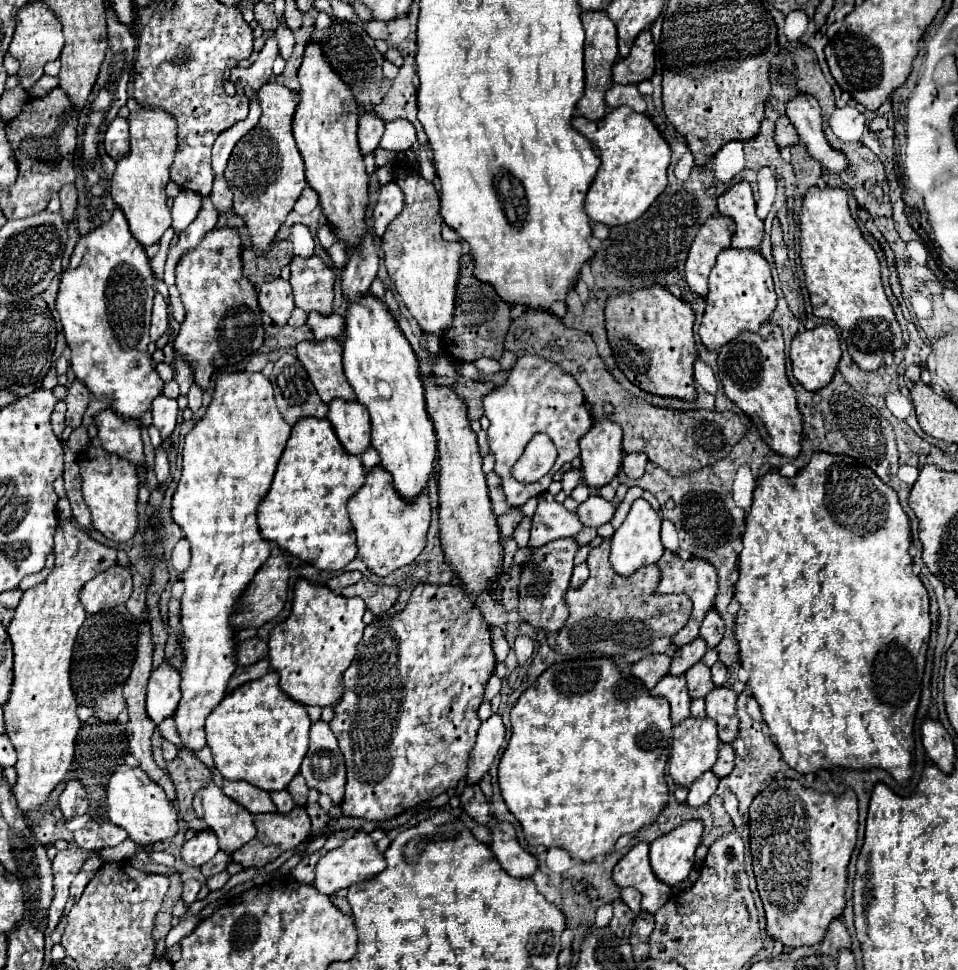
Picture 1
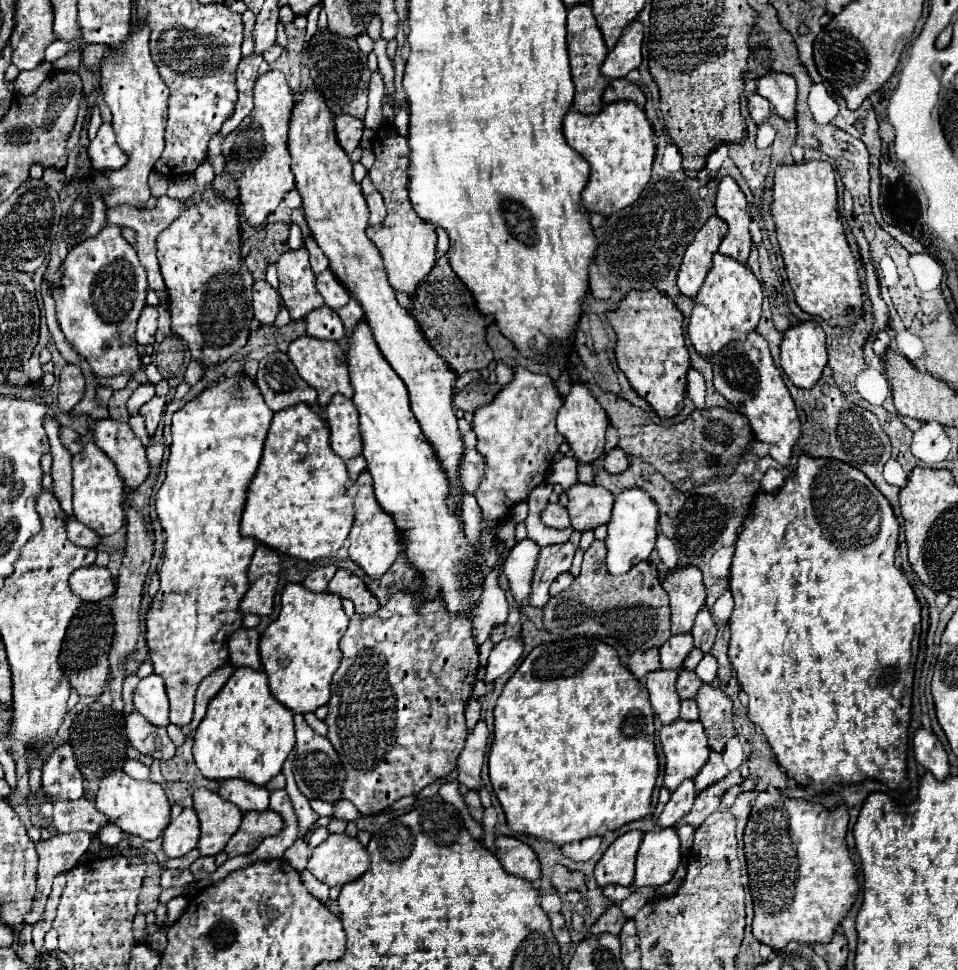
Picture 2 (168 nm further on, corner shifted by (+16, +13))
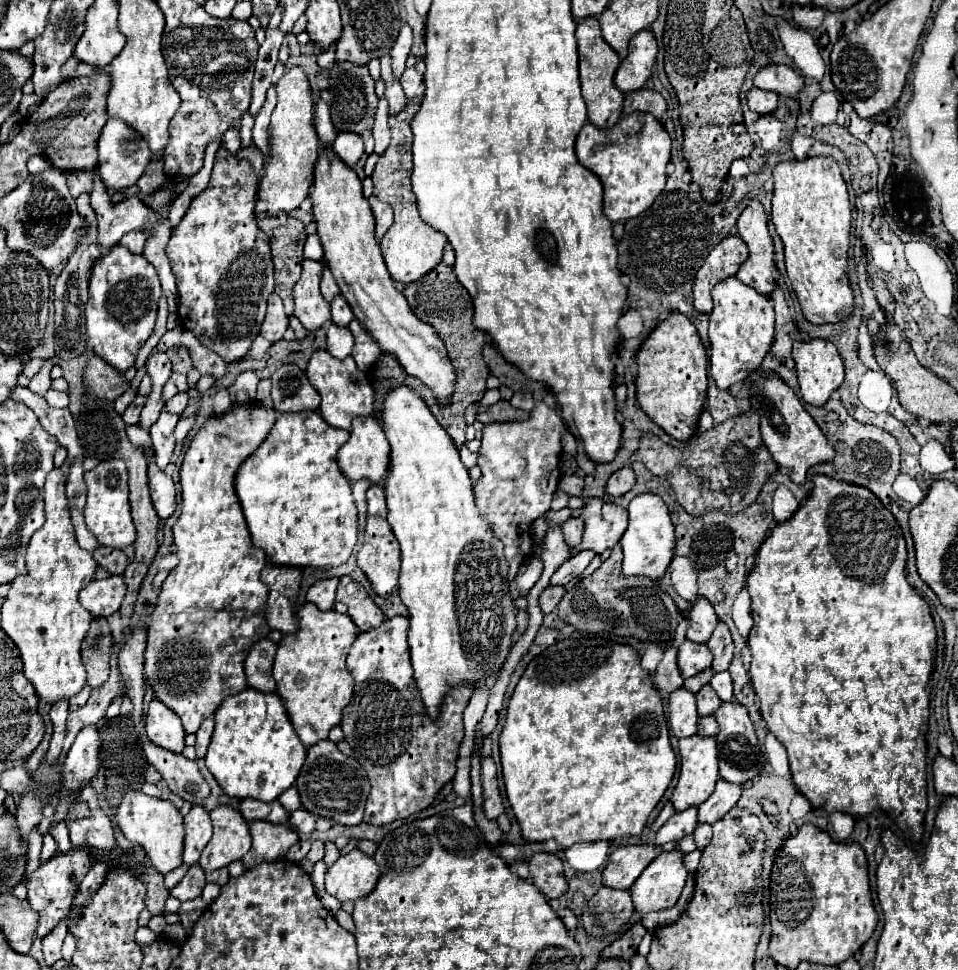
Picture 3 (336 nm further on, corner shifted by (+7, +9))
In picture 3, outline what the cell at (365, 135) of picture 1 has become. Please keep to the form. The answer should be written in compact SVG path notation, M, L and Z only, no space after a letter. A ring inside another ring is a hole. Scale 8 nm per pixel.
M337 133L333 143L333 153L347 165L353 167L363 155L363 139L355 133Z

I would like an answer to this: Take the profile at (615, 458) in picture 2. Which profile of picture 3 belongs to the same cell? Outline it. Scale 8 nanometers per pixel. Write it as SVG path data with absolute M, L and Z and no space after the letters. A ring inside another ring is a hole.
M625 465L625 467L621 467L619 471L615 471L615 473L609 477L605 493L611 495L611 497L625 495L625 493L633 487L633 483L635 483L635 473L633 473L633 469L631 469L629 465Z

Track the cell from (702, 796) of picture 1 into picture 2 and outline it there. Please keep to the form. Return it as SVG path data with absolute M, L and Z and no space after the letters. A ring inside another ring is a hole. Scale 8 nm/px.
M686 779L684 783L680 783L680 787L670 795L670 801L666 803L664 811L658 817L658 825L660 827L672 827L676 825L692 807L696 797L696 787L692 779Z

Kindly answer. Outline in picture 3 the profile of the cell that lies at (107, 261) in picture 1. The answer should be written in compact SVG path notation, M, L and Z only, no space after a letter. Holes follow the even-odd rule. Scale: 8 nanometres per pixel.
M111 247L107 257L97 259L89 283L89 301L85 305L87 349L93 349L95 355L103 357L121 373L127 371L155 329L159 297L161 285L155 267L143 255L135 255L127 247Z

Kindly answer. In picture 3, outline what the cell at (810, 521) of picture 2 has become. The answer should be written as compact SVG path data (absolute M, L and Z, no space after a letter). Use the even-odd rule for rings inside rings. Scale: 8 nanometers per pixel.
M815 475L813 479L815 487L811 491L811 495L807 497L807 501L797 509L797 513L785 521L785 523L779 523L771 535L763 541L759 553L757 553L757 565L755 569L749 573L747 577L747 591L751 595L751 615L753 615L753 629L749 633L749 649L753 653L753 661L751 661L751 669L749 669L749 675L753 679L753 687L755 687L755 693L759 697L759 709L761 709L761 715L767 723L767 729L777 737L777 741L781 741L781 745L787 749L787 757L789 757L789 769L791 769L791 775L793 775L793 783L795 787L799 789L801 795L807 797L807 801L813 805L813 807L819 807L823 809L825 813L833 813L833 811L843 811L843 813L849 813L851 817L867 817L871 815L873 811L881 809L885 811L902 831L906 833L906 837L912 842L912 847L915 850L921 849L923 843L921 841L921 833L924 826L923 821L925 817L925 811L927 811L927 741L925 741L925 733L927 733L927 721L929 721L929 697L931 697L931 691L929 691L929 677L931 677L931 671L933 671L933 651L937 647L937 631L935 631L935 625L933 625L933 617L931 617L931 611L929 611L929 605L917 595L915 589L911 589L911 585L907 583L907 577L905 577L905 559L907 559L907 549L905 549L905 539L903 539L903 533L901 533L901 527L897 525L897 521L893 519L893 515L885 509L885 505L865 487L859 487L859 485L851 485L851 483L843 483L843 481L835 481L835 479L829 479L825 475Z

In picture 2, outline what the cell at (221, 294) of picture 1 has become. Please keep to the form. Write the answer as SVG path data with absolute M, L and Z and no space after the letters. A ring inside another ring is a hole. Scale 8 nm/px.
M208 187L202 195L198 205L186 207L180 217L162 233L158 235L158 261L160 271L168 289L168 307L172 313L172 331L180 335L192 359L198 361L202 367L210 367L216 363L226 361L230 355L240 351L250 335L252 323L252 275L244 267L240 257L240 223L238 223L236 207L222 199L212 187Z

